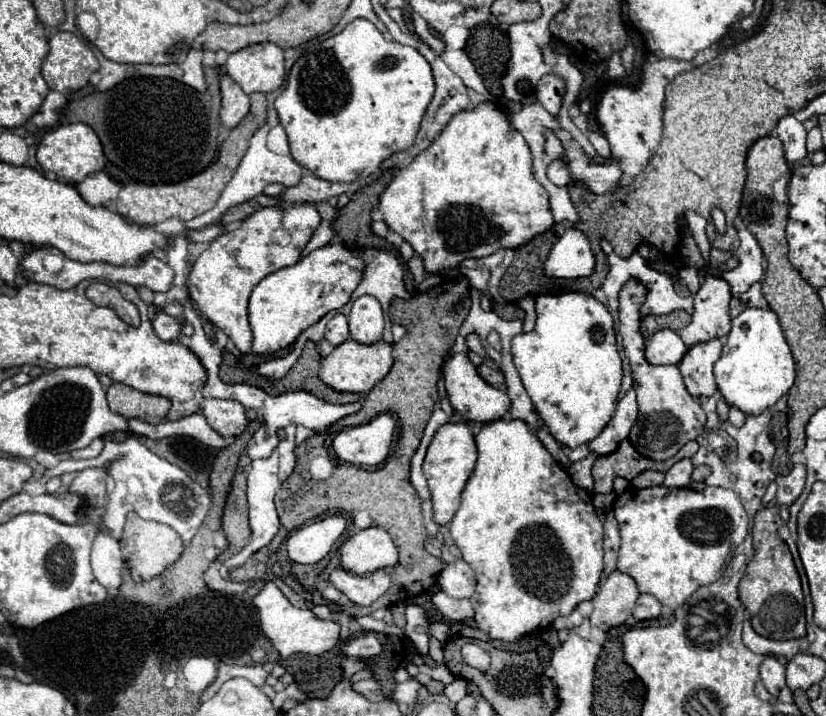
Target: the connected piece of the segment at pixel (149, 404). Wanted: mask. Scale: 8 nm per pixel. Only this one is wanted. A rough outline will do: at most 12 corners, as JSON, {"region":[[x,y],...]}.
{"region":[[125,384],[107,390],[109,408],[125,418],[159,424],[171,408],[167,398]]}

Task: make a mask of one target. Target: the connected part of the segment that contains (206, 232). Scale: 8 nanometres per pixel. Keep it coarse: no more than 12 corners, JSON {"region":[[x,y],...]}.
{"region":[[219,224],[207,226],[203,230],[191,230],[191,242],[211,242],[225,228]]}

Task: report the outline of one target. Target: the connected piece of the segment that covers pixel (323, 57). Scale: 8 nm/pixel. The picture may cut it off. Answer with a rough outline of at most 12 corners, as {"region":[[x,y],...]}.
{"region":[[365,18],[275,108],[291,156],[353,182],[415,144],[429,62]]}

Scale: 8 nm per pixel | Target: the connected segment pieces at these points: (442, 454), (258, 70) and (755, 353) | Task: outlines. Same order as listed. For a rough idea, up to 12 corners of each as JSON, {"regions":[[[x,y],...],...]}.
{"regions":[[[467,424],[435,432],[423,474],[447,524],[477,462]],[[271,42],[229,54],[225,70],[245,94],[285,80],[283,50]],[[769,308],[731,320],[713,368],[729,406],[761,414],[795,382]]]}

